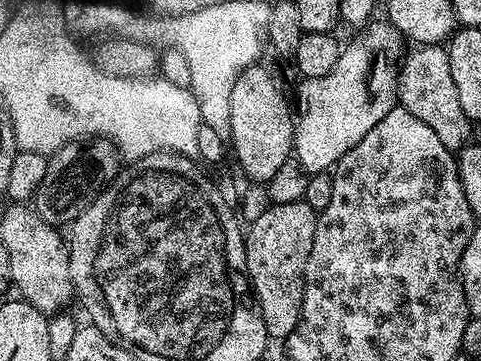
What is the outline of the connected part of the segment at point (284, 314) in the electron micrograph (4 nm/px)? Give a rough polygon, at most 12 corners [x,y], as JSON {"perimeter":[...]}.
{"perimeter":[[269,205],[245,273],[270,339],[301,319],[318,211]]}

